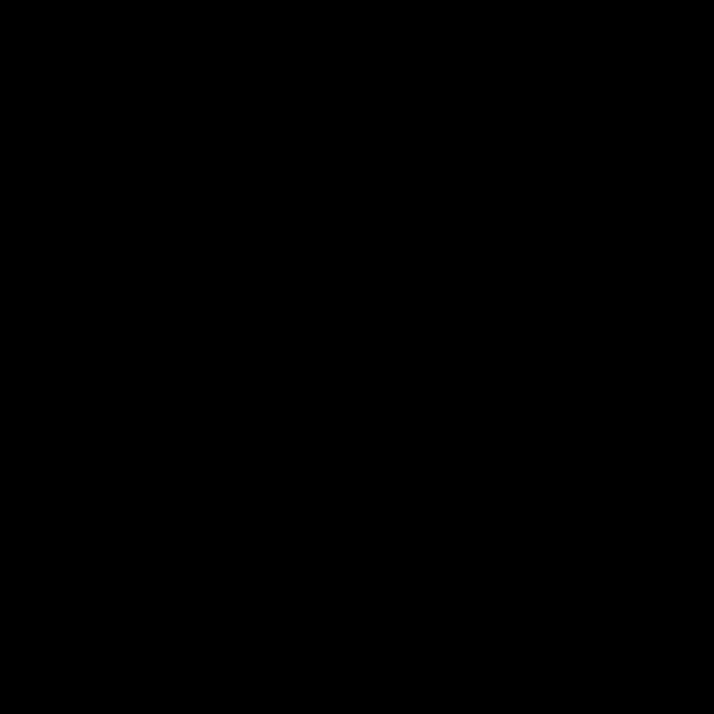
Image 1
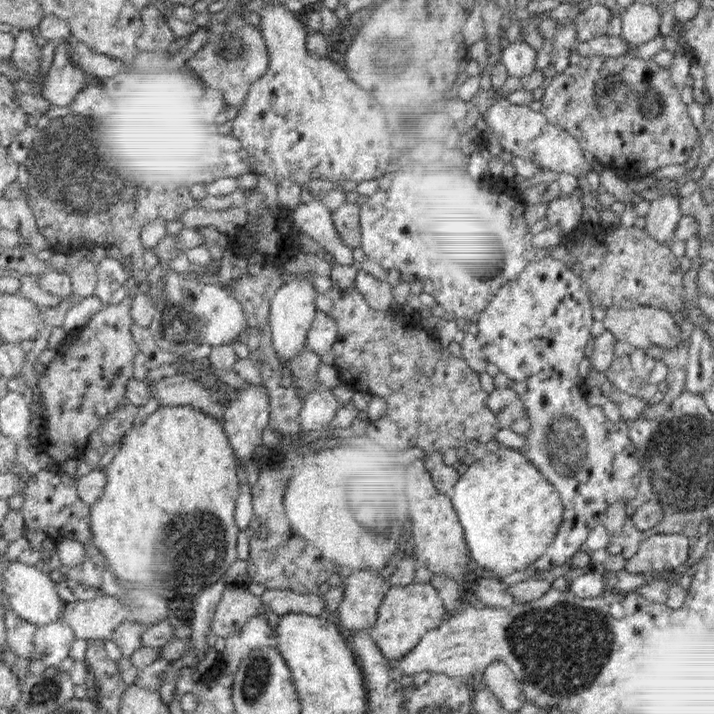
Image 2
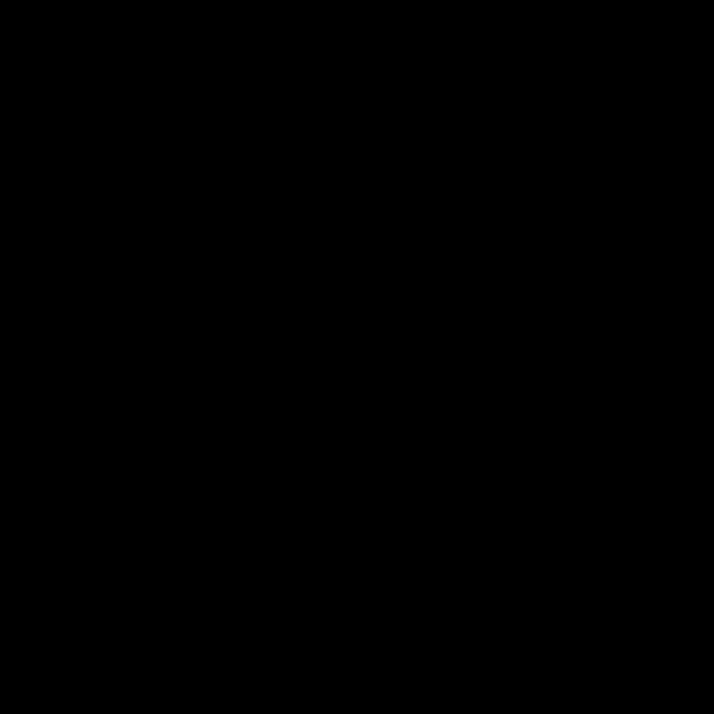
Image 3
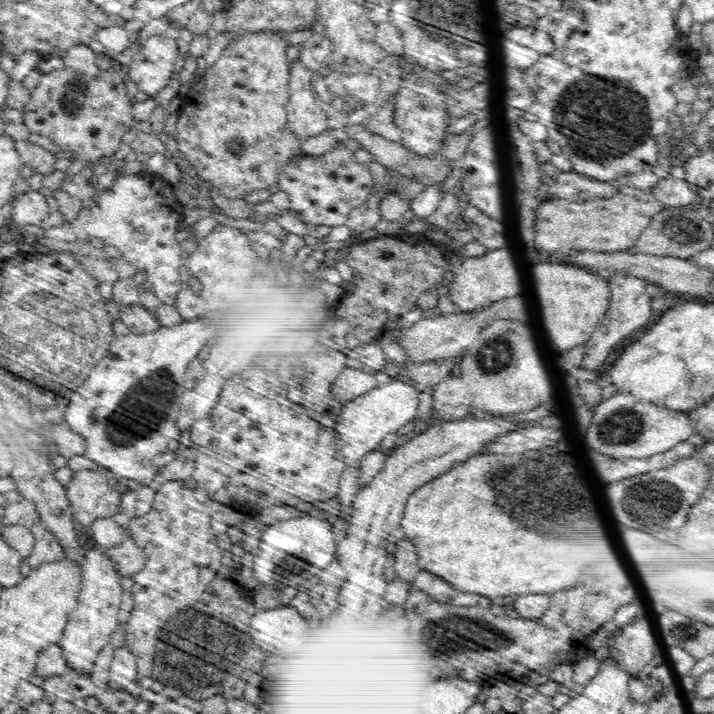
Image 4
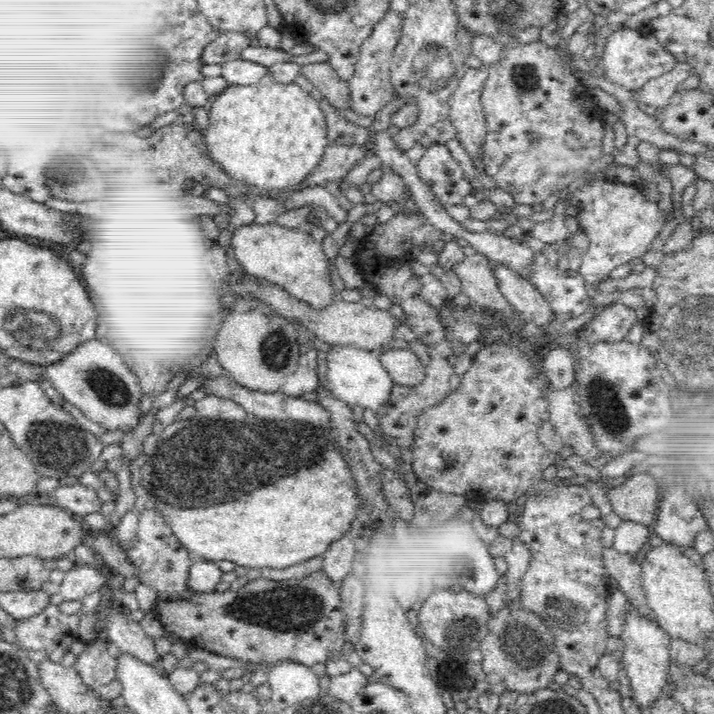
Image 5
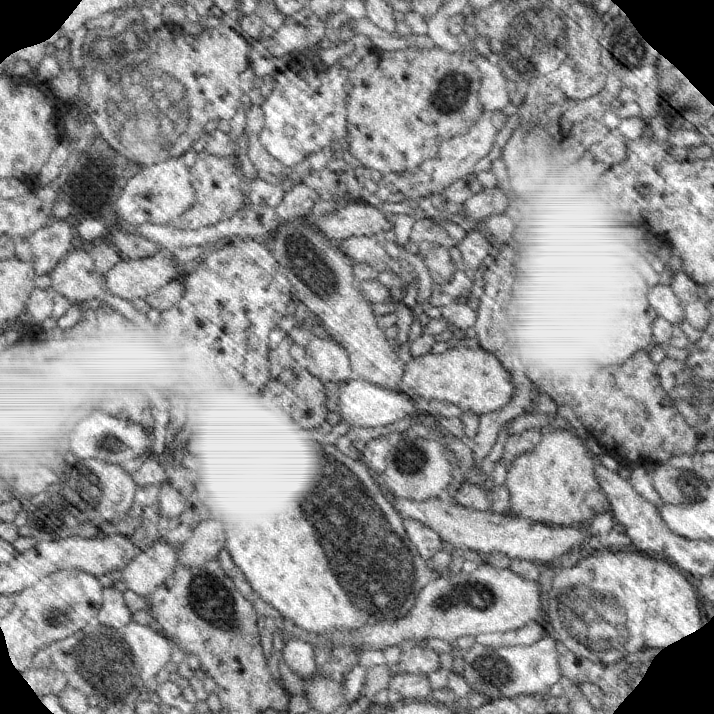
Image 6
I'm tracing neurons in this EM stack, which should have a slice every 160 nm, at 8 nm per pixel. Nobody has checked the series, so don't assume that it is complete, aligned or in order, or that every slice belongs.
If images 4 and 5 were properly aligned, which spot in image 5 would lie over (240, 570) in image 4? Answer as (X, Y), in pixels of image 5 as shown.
(493, 562)

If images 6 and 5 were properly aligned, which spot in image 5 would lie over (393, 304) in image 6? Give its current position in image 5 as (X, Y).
(404, 276)

